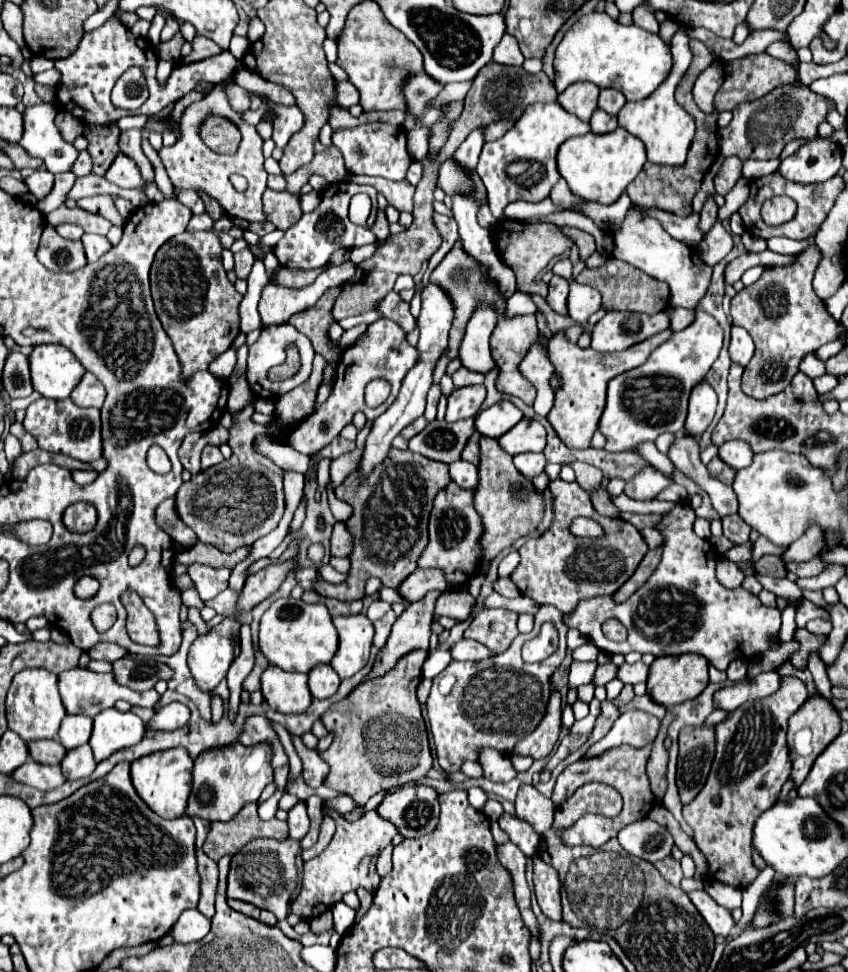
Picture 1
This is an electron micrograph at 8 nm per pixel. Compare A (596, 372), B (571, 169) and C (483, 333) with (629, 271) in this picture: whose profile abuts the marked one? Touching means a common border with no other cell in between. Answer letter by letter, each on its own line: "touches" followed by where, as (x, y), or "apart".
A: apart
B: apart
C: apart

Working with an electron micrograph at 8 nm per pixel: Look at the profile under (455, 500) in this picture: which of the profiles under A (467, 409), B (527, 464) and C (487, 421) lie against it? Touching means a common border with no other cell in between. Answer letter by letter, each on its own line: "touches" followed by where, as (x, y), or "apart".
A: apart
B: apart
C: apart

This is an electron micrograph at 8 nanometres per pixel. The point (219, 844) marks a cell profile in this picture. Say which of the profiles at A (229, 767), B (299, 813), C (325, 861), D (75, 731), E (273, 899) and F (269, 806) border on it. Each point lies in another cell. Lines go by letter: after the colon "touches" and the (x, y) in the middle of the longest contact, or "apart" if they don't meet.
A: touches (236, 815)
B: touches (288, 828)
C: apart
D: apart
E: touches (259, 838)
F: touches (260, 815)

